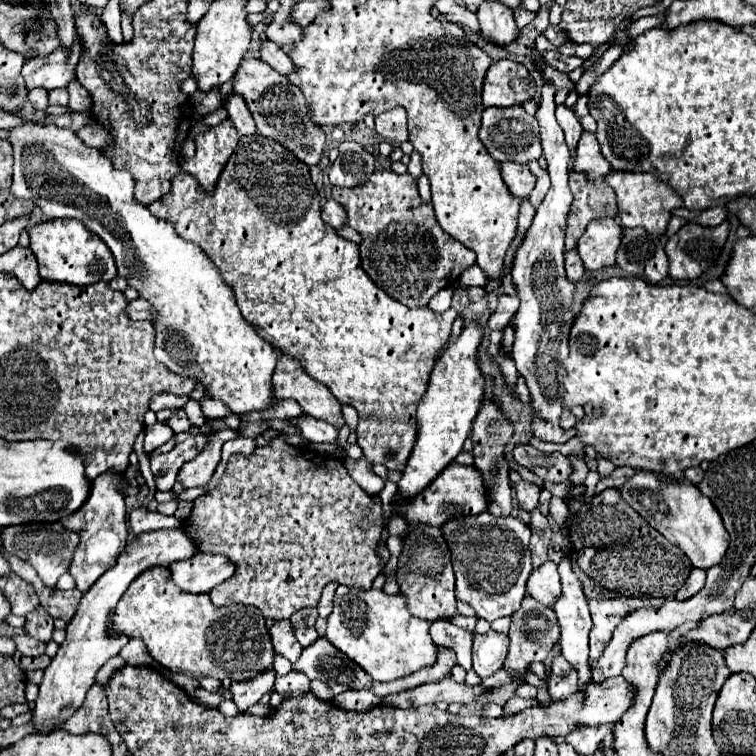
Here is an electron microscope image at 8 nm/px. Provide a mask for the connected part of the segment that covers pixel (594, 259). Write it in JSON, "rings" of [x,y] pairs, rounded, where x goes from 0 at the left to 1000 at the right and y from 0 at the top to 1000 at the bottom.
{"rings":[[[788,290],[765,316],[765,337],[778,358],[815,351],[815,332],[823,319],[823,300],[815,290]]]}

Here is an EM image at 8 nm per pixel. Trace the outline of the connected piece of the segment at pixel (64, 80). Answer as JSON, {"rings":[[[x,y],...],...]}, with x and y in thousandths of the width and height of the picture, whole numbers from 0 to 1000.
{"rings":[[[101,49],[95,65],[77,65],[63,75],[45,75],[34,78],[29,89],[29,102],[34,104],[34,115],[58,115],[58,118],[74,118],[87,115],[98,104],[98,91],[103,78],[108,75],[108,57]]]}

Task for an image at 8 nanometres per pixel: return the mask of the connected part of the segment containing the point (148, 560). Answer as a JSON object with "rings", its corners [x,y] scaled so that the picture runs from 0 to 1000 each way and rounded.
{"rings":[[[214,700],[214,702],[196,702],[180,708],[172,721],[164,724],[156,745],[143,753],[106,792],[103,808],[98,811],[95,821],[87,829],[87,848],[79,853],[69,877],[58,885],[58,898],[53,903],[53,919],[42,943],[40,956],[45,959],[45,970],[69,970],[79,956],[93,951],[98,940],[111,930],[116,911],[127,903],[130,885],[159,858],[169,851],[167,840],[146,837],[148,835],[148,816],[159,790],[167,784],[172,771],[201,750],[222,750],[230,742],[249,739],[259,731],[257,716],[243,705],[243,700]]]}

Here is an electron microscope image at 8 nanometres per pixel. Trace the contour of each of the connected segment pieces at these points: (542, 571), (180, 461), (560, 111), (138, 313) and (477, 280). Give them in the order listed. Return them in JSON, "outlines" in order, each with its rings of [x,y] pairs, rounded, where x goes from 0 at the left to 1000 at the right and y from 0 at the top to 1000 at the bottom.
{"outlines":[[[[725,739],[701,758],[701,766],[696,771],[696,784],[722,803],[733,800],[733,795],[741,787],[741,761],[735,755],[733,742]]],[[[275,573],[251,575],[246,583],[235,586],[225,599],[201,604],[201,626],[204,626],[204,644],[206,649],[225,649],[233,639],[233,626],[243,615],[243,610],[257,607],[259,599],[267,597],[270,586],[275,583]]],[[[738,139],[735,142],[735,157],[738,157],[738,163],[741,163],[741,168],[743,168],[746,179],[749,179],[749,189],[754,194],[754,200],[759,200],[762,197],[762,189],[765,189],[765,184],[770,179],[767,160],[762,157],[759,147],[751,144],[749,139]]],[[[175,396],[175,398],[169,398],[167,417],[172,422],[198,422],[201,409],[198,409],[198,403],[190,396]]],[[[630,351],[619,353],[606,369],[606,377],[611,377],[611,380],[643,380],[643,374],[646,374],[643,364]]]]}

